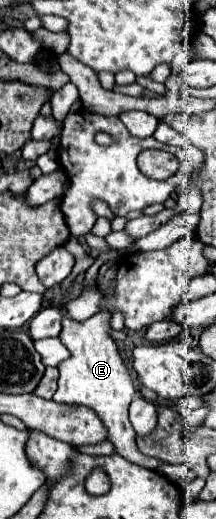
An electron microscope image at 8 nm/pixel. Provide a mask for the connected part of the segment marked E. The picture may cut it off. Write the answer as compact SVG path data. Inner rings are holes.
M69 296L63 298L63 302L59 304L59 310L63 314L63 330L61 330L59 338L61 338L63 346L71 352L71 356L59 364L59 374L61 374L59 376L59 388L53 396L53 400L65 402L65 404L83 404L83 406L93 408L99 414L99 418L103 420L103 424L107 426L109 442L115 444L117 454L121 454L123 458L127 458L135 464L157 470L163 464L163 460L145 456L143 452L137 450L137 444L133 442L135 432L133 432L131 422L127 418L127 408L133 400L135 388L133 388L131 376L123 364L123 358L119 354L117 344L109 336L113 314L109 310L101 310L101 312L93 314L91 318L77 322L69 316L67 302L69 302Z

